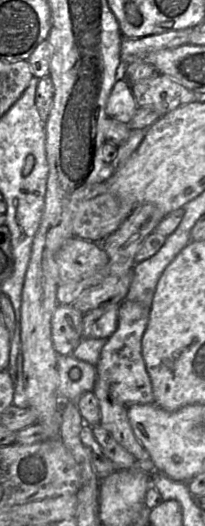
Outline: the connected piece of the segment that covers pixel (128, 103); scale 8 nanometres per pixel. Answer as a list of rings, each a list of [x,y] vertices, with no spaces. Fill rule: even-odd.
[[[125,79],[117,80],[106,103],[109,119],[129,124],[138,109],[131,90],[131,84]]]

